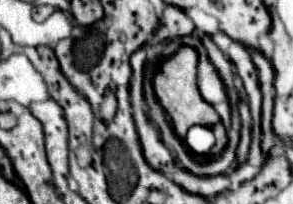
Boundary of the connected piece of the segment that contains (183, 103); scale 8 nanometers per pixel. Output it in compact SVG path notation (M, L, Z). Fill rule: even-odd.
M183 46L177 54L173 54L161 68L161 72L155 76L153 82L153 90L155 96L159 100L159 104L163 106L163 110L169 114L171 124L175 134L183 140L187 130L195 124L205 124L209 128L213 128L215 136L217 136L217 144L213 146L213 156L217 156L225 144L227 144L227 136L225 136L225 128L221 126L221 118L219 114L215 114L215 110L211 110L211 106L207 106L207 102L203 102L199 88L197 88L197 54L193 48Z

